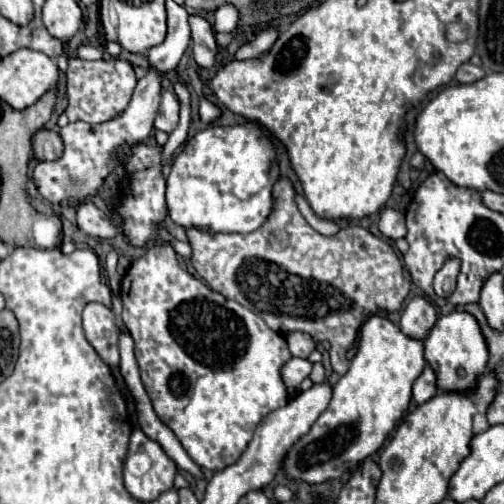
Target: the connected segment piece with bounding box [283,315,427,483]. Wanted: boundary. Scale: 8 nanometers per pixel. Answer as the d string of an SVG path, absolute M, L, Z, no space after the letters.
M371 315L363 325L359 333L359 343L357 343L357 353L351 361L349 371L337 381L333 387L333 397L329 407L319 415L319 419L313 423L311 431L301 437L293 449L285 457L285 471L289 477L303 479L307 483L323 483L335 477L341 477L347 469L359 465L365 457L375 453L387 435L395 429L395 425L401 421L405 411L409 409L411 403L411 385L415 379L423 373L425 369L425 357L423 357L423 341L405 335L393 321L387 317Z

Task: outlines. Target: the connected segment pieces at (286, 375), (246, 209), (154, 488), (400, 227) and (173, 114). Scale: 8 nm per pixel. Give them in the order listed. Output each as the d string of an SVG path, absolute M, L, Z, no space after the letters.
M293 357L293 359L289 359L289 361L285 363L285 367L283 367L283 381L285 381L289 393L293 393L293 391L299 389L299 383L301 383L305 377L309 377L311 369L313 369L313 363L311 363L309 359Z
M257 121L233 127L209 125L197 131L175 157L167 177L167 209L181 227L203 227L215 233L251 233L273 211L273 185L279 179L277 147Z
M133 429L129 443L129 463L123 469L127 491L139 501L153 501L161 493L173 489L173 479L177 473L177 465L167 457L163 447L149 439L141 429Z
M381 209L379 213L379 231L389 237L389 239L399 239L407 235L407 227L405 227L405 215L397 213L395 209Z
M171 91L161 93L159 113L155 117L155 129L171 133L179 123L179 99Z

